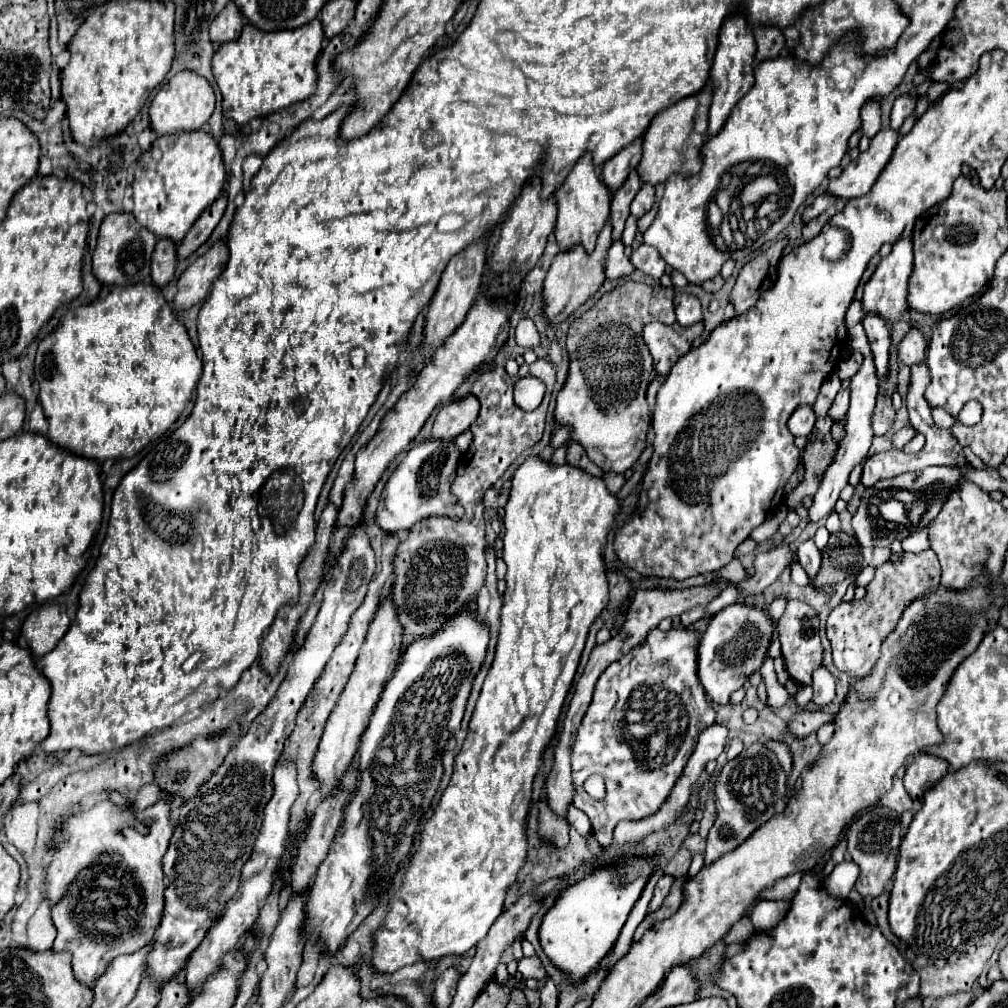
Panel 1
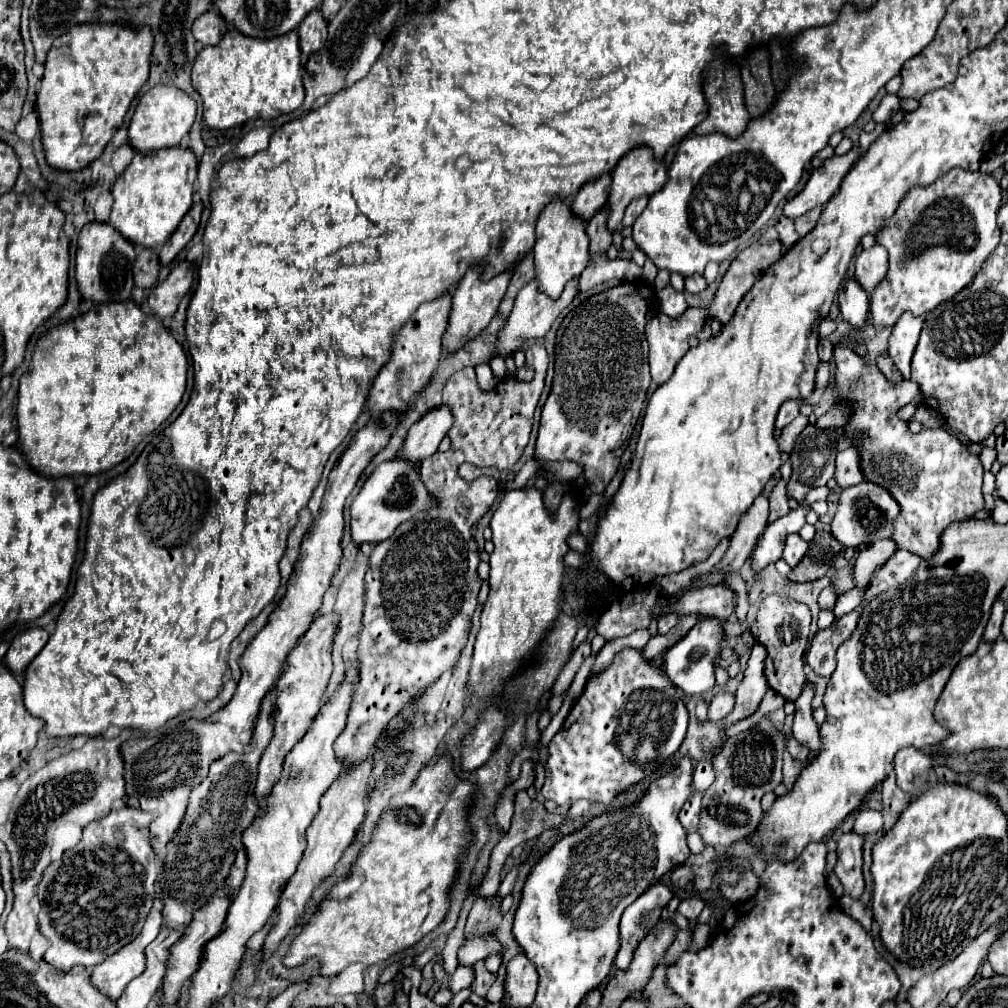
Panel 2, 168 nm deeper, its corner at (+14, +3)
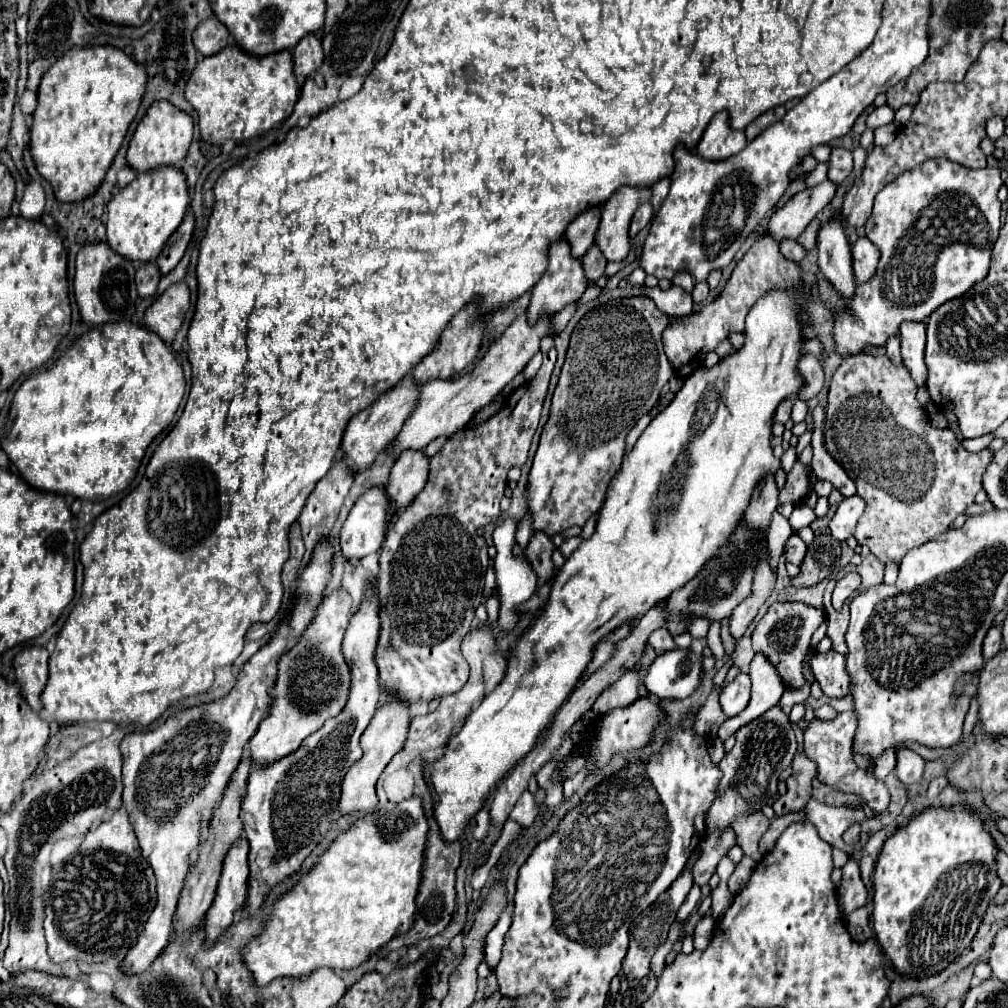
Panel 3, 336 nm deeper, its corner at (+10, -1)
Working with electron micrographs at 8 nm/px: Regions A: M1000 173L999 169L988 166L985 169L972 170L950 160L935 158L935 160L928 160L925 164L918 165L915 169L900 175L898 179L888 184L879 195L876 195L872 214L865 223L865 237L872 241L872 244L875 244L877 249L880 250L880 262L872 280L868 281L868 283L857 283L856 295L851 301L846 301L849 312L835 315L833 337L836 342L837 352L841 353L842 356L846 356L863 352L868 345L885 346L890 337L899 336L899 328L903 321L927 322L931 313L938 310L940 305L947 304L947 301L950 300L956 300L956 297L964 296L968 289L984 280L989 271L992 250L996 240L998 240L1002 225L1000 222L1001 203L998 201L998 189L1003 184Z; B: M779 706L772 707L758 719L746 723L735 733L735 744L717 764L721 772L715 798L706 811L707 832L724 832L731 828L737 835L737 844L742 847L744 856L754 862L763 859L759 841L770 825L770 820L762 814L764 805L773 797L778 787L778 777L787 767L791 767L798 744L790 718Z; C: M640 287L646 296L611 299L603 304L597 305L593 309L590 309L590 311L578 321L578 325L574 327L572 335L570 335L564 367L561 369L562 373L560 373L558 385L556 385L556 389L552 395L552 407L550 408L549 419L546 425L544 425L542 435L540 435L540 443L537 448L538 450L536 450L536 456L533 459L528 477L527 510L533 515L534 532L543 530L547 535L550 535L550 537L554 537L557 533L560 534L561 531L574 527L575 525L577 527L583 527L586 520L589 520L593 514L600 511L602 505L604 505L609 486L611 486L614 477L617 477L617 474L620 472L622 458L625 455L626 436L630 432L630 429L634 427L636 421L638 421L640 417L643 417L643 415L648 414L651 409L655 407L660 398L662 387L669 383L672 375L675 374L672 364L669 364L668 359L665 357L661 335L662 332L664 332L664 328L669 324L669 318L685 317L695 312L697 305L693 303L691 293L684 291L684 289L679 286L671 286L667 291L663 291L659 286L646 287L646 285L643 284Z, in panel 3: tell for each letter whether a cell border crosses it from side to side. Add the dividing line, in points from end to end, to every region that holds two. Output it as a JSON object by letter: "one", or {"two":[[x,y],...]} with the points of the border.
{"A":"one","B":{"two":[[761,812],[742,815],[731,827]]},"C":{"two":[[645,296],[657,307],[669,317]]}}

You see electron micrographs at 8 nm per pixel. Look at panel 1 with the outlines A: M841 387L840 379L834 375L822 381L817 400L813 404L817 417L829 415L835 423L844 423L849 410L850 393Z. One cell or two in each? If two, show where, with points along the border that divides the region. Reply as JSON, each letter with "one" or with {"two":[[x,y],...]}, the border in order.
{"A":{"two":[[841,388],[833,397],[827,411],[828,414]]}}

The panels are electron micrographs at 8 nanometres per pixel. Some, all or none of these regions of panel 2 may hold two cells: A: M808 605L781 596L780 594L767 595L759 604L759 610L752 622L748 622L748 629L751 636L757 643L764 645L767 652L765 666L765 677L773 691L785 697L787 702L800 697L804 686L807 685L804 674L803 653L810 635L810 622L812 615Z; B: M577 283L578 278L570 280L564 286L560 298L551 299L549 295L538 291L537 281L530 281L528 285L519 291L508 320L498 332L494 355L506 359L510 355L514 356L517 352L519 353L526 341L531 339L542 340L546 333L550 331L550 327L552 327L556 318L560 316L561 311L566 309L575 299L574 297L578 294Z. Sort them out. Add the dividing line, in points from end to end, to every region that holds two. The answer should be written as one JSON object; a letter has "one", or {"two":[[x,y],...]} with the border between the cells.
{"A":"one","B":"one"}

